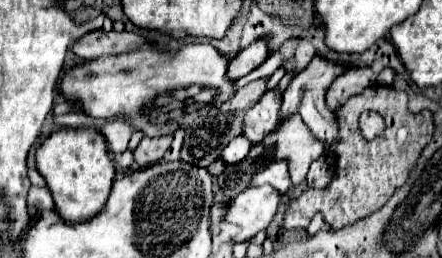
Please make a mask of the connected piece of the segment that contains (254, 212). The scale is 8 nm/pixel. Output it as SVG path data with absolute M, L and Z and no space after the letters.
M261 185L249 187L241 191L231 203L225 215L225 223L233 223L241 227L241 233L235 241L251 239L257 231L267 229L271 219L275 217L281 203L281 193L275 187Z

